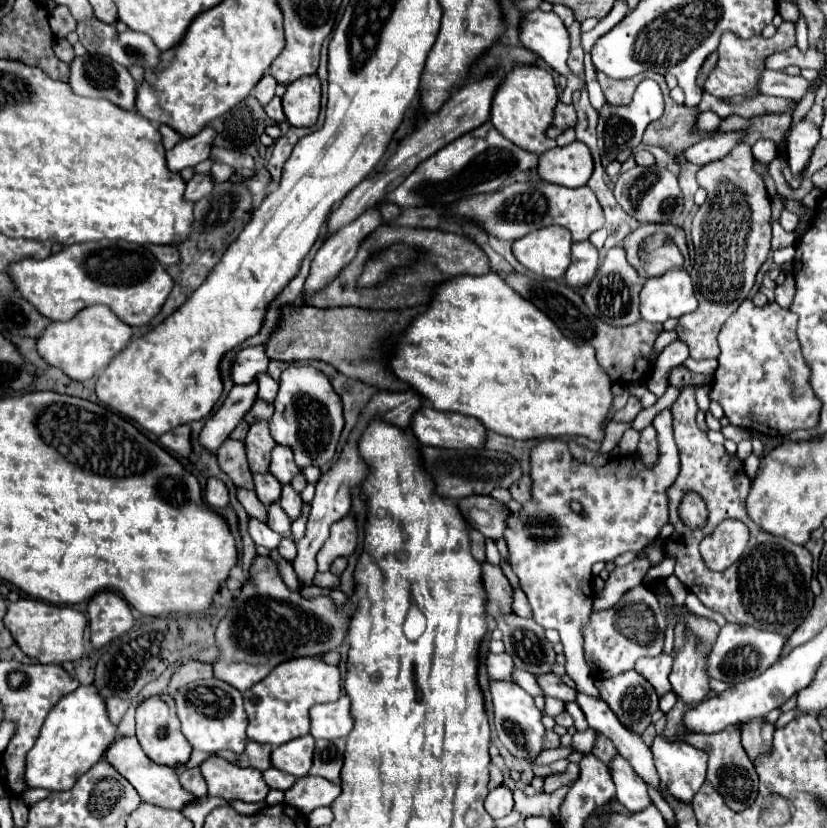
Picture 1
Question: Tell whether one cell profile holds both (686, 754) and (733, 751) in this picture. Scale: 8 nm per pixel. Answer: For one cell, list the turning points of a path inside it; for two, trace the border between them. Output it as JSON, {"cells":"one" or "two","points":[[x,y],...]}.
{"cells":"two","points":[[684,741],[708,754],[706,781]]}

